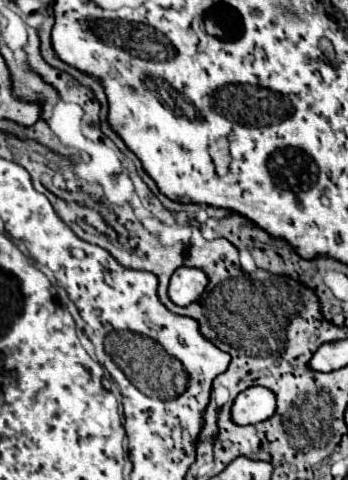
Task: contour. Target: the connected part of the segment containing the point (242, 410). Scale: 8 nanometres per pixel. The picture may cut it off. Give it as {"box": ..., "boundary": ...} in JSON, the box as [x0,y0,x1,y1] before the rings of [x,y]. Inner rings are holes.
{"box":[232,386,276,426],"boundary":[[[252,386],[236,396],[232,406],[232,420],[242,426],[258,424],[274,416],[274,410],[276,410],[274,392],[262,386]]]}

